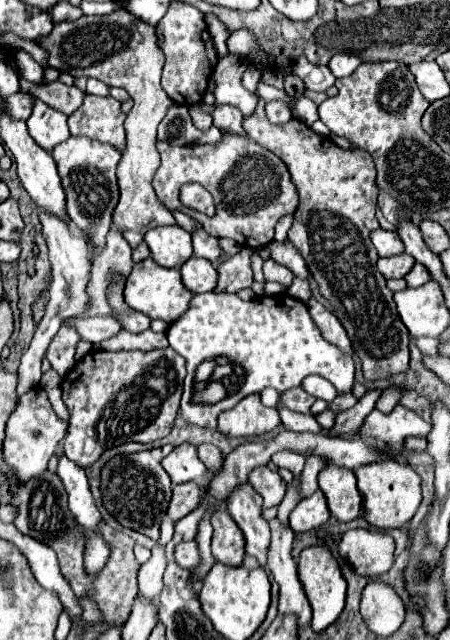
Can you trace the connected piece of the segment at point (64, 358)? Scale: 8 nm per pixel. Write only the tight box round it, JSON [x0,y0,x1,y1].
[46,325,80,377]

